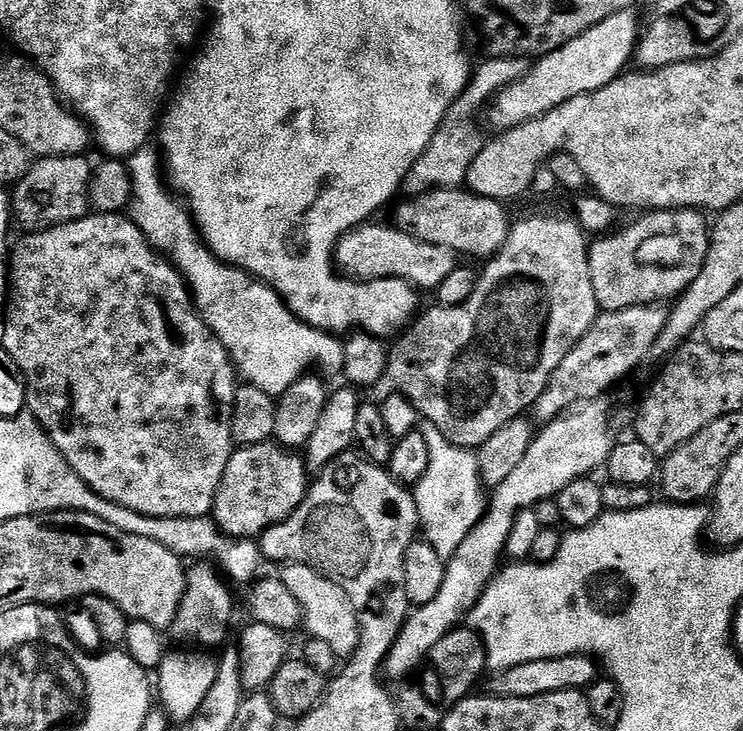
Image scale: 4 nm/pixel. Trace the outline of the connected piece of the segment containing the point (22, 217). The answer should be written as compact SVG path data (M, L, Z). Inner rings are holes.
M45 156L37 159L11 193L12 214L15 223L28 228L24 230L29 233L45 232L47 228L57 228L59 224L69 224L89 215L88 191L90 190L93 165L87 164L86 161L84 156Z

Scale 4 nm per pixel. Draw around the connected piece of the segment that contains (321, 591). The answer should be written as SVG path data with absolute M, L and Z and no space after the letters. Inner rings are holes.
M305 564L283 565L278 579L286 586L294 598L298 598L301 610L304 611L303 627L308 627L311 639L322 639L334 650L337 658L351 658L356 654L360 644L360 623L356 617L353 601L334 582L330 582L322 574L318 574Z

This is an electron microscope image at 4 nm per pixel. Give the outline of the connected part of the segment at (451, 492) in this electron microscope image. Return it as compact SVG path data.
M427 422L421 423L418 431L426 438L426 446L430 446L430 466L426 466L422 482L414 488L420 528L423 539L434 546L439 556L447 558L462 546L462 540L484 517L486 489L480 481L478 458L473 449L454 446L438 426Z

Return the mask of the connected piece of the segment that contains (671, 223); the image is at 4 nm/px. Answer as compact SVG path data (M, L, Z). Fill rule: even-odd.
M665 208L637 216L621 236L605 234L593 239L588 249L590 282L594 282L594 298L601 313L675 301L698 278L706 262L710 220L703 211Z

